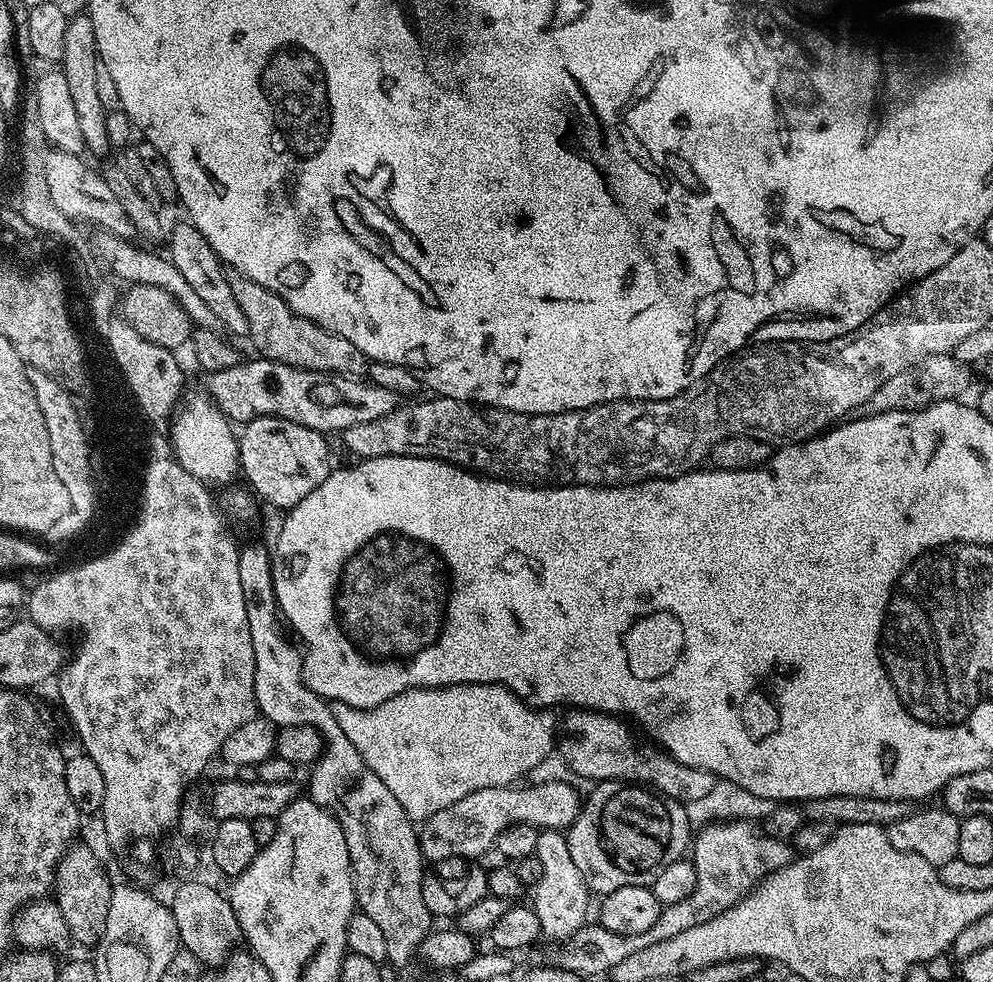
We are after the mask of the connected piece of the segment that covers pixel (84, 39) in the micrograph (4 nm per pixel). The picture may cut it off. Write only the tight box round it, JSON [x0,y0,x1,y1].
[58,14,110,153]

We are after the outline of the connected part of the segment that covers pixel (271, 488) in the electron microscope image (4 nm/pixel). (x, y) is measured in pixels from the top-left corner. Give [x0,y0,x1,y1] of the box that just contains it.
[238,416,334,510]

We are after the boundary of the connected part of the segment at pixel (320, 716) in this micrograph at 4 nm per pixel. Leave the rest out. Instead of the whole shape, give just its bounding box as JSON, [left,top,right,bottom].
[253,631,426,918]

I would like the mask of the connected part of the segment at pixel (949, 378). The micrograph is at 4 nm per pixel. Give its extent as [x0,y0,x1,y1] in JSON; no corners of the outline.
[847,354,973,420]

